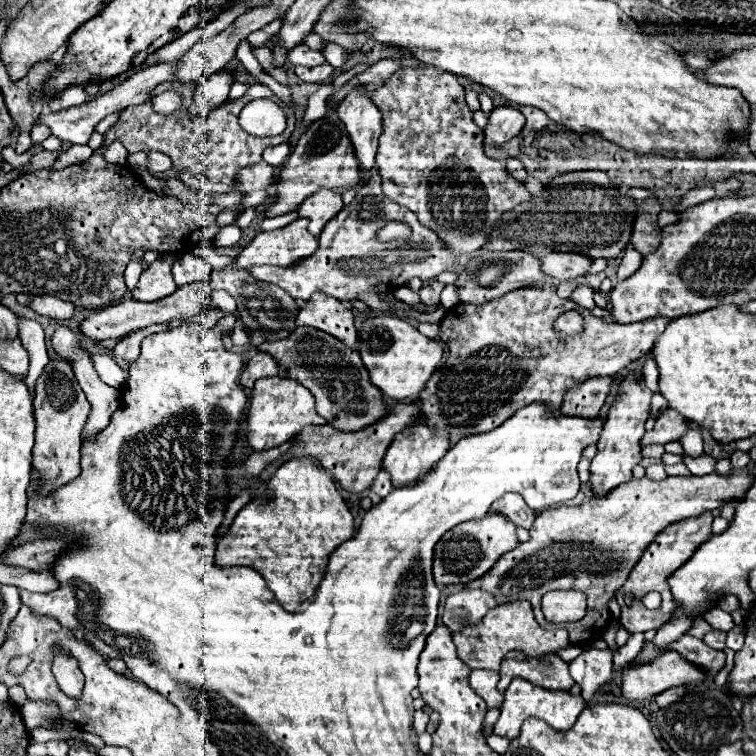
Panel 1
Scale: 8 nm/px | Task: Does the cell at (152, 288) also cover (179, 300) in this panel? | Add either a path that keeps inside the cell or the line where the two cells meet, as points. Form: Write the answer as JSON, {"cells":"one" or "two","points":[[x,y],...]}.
{"cells":"two","points":[[129,295],[141,302],[154,302],[155,300],[165,298],[165,296],[170,296],[178,287]]}

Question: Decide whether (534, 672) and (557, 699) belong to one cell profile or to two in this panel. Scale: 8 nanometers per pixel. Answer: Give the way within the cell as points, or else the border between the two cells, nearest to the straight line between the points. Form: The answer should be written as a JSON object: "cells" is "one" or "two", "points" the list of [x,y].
{"cells":"two","points":[[503,694],[509,687],[511,680],[516,677],[524,678],[531,682],[531,684],[541,688],[569,691]]}

